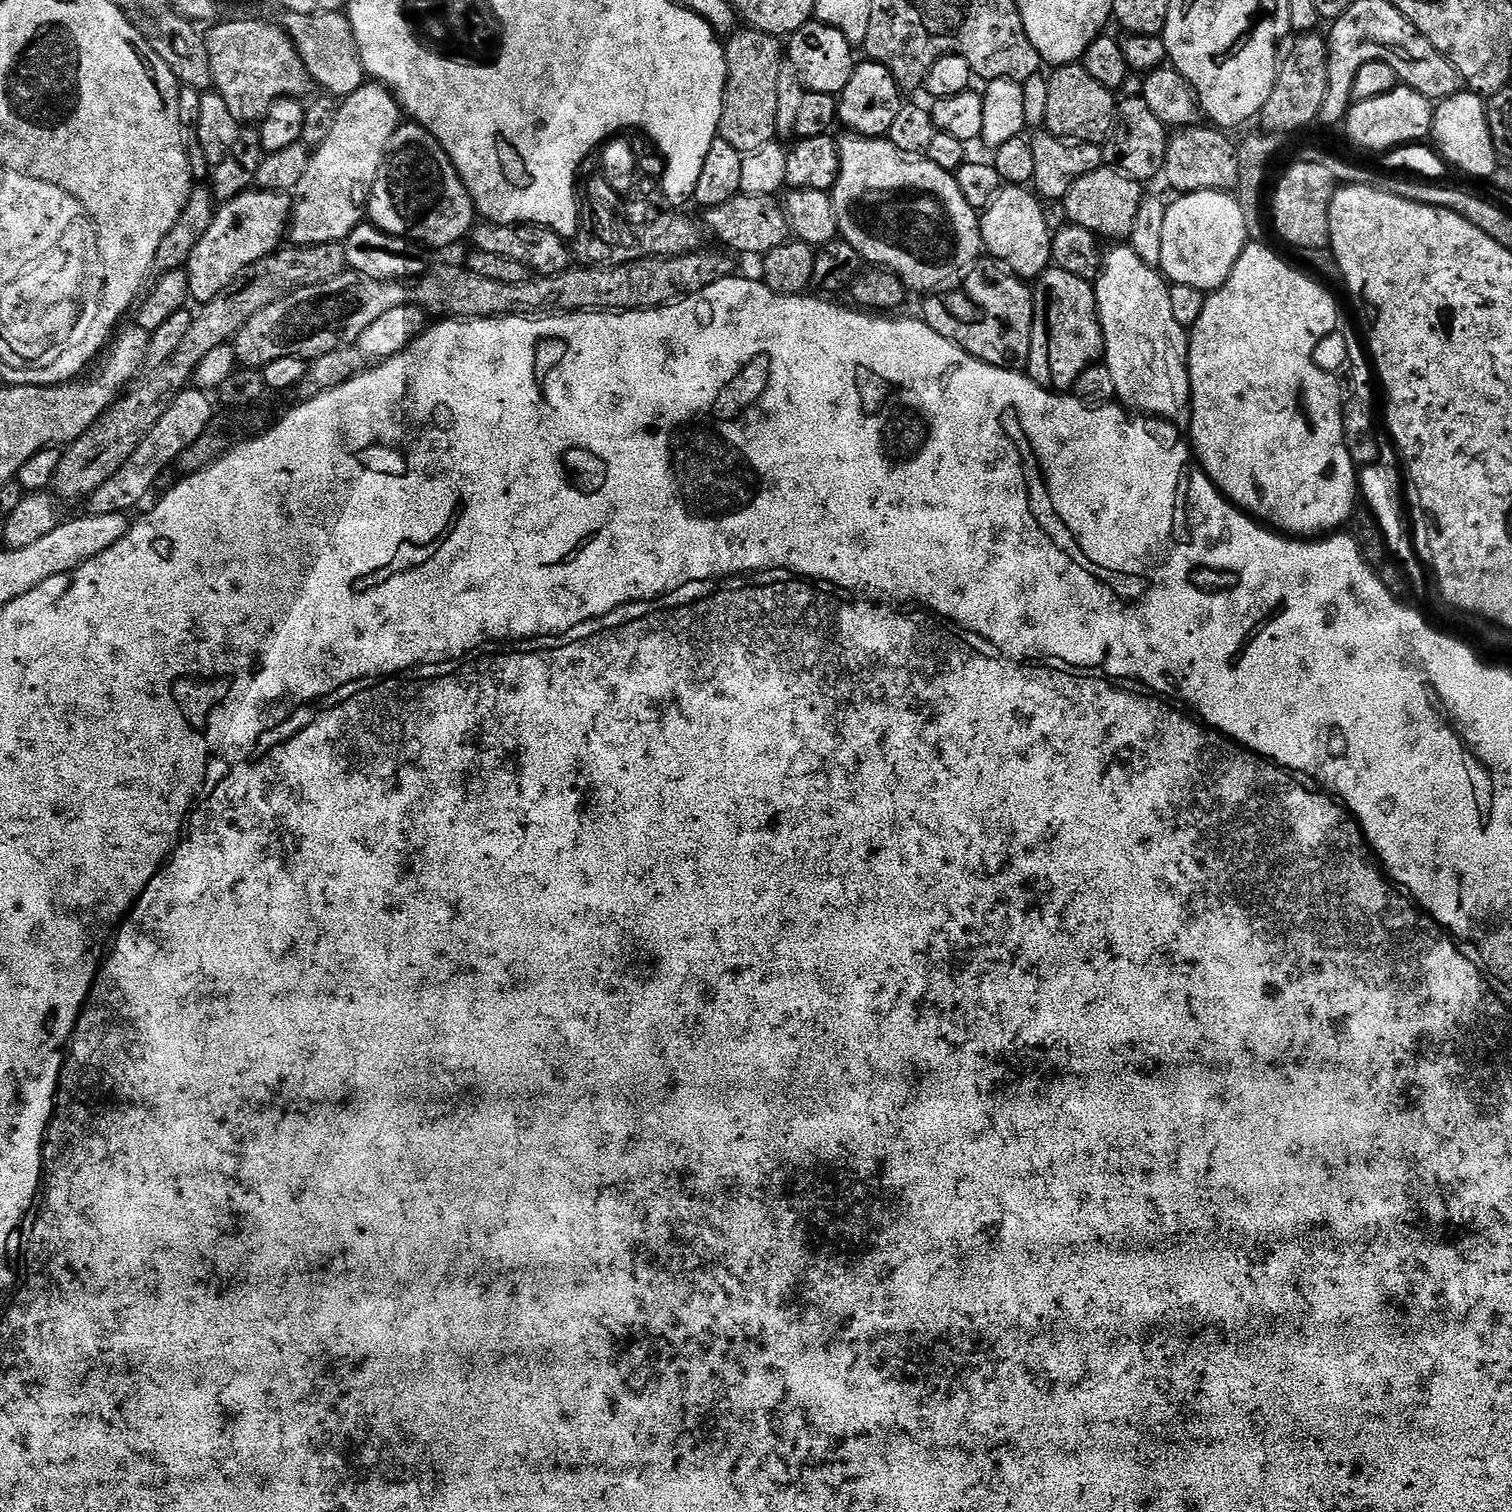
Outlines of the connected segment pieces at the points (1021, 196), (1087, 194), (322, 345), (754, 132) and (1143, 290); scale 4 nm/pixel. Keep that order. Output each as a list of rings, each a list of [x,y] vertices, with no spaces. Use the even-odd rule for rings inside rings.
[[[1004,186],[1000,193],[995,196],[983,209],[980,216],[980,243],[983,251],[988,252],[993,261],[999,262],[1013,276],[1019,276],[1025,282],[1035,281],[1044,272],[1047,272],[1052,264],[1052,238],[1053,232],[1046,226],[1044,217],[1045,205],[1041,197],[1035,191],[1029,190],[1024,186]]]
[[[1105,166],[1078,178],[1078,182],[1070,186],[1062,203],[1071,223],[1090,230],[1097,238],[1103,238],[1105,241],[1108,239],[1116,240],[1112,242],[1124,242],[1134,230],[1134,220],[1142,199],[1140,188],[1142,188],[1141,181],[1132,180],[1123,172]]]
[[[346,270],[338,278],[326,282],[322,286],[310,286],[274,302],[274,306],[266,306],[266,310],[258,310],[246,326],[234,338],[237,365],[253,370],[262,370],[270,362],[278,362],[278,358],[298,358],[305,362],[317,360],[322,354],[330,354],[330,350],[338,350],[355,345],[360,339],[362,330],[370,326],[382,314],[390,310],[398,310],[409,303],[408,287],[404,282],[388,280],[371,280],[358,272]]]
[[[755,30],[740,31],[733,31],[724,44],[728,81],[724,87],[718,136],[743,154],[758,150],[758,146],[766,146],[777,139],[778,78],[786,68],[786,48],[781,37]]]
[[[1116,246],[1112,253],[1105,255],[1102,260],[1102,271],[1094,281],[1096,289],[1096,309],[1100,315],[1100,329],[1104,332],[1104,355],[1103,363],[1107,364],[1110,370],[1110,378],[1114,378],[1114,390],[1116,391],[1116,400],[1119,401],[1125,409],[1139,410],[1141,413],[1157,417],[1169,422],[1179,421],[1179,416],[1189,411],[1192,403],[1192,383],[1188,377],[1188,338],[1189,333],[1174,319],[1170,307],[1170,294],[1168,293],[1170,284],[1167,279],[1157,269],[1151,268],[1142,262],[1138,254],[1129,246]]]

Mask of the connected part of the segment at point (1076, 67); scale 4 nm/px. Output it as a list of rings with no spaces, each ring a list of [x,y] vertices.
[[[1079,63],[1057,67],[1048,80],[1050,99],[1046,101],[1044,124],[1053,136],[1069,142],[1103,145],[1113,135],[1114,121],[1118,116],[1118,100],[1113,89],[1094,82]]]

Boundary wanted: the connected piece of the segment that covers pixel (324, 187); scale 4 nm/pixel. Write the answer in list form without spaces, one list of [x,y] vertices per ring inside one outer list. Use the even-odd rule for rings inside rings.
[[[366,82],[361,88],[354,90],[354,94],[343,97],[336,110],[334,130],[330,130],[326,142],[319,144],[311,153],[302,182],[298,182],[291,193],[292,214],[287,235],[293,245],[309,248],[311,244],[338,244],[348,239],[348,235],[365,219],[374,178],[378,174],[380,163],[386,158],[384,151],[401,123],[400,105],[388,89],[378,82]]]

